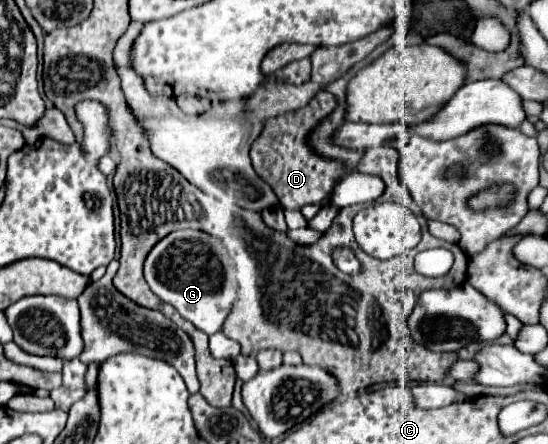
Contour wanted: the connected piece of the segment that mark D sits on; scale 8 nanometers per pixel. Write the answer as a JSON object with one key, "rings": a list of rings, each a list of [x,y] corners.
{"rings":[[[318,91],[308,101],[308,105],[296,111],[266,119],[260,137],[250,147],[250,159],[256,175],[272,187],[272,191],[276,193],[284,209],[302,209],[308,203],[326,203],[332,193],[336,177],[344,175],[344,169],[338,163],[316,157],[306,147],[306,141],[304,141],[306,133],[332,109],[334,109],[334,97],[326,91]]]}

